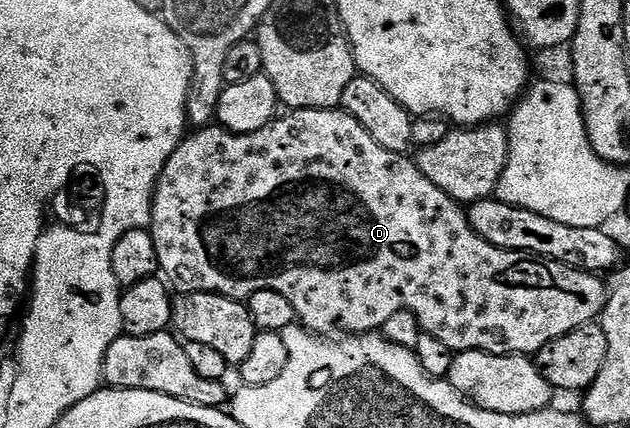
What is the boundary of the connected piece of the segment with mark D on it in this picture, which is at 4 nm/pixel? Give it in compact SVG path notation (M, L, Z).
M293 109L285 114L289 115L283 116L284 114L282 114L280 117L274 118L273 122L263 125L263 129L259 129L255 133L247 133L246 135L237 135L234 131L229 131L226 127L220 125L210 125L194 130L192 133L186 134L185 138L181 140L181 143L175 149L175 153L171 153L167 165L163 165L163 173L159 177L157 189L153 193L153 222L151 230L153 232L153 240L155 241L155 249L159 253L160 274L164 276L168 286L174 292L206 291L207 293L226 295L232 299L245 301L248 300L249 296L259 293L263 289L271 289L275 293L283 293L283 297L287 297L287 301L291 301L291 309L295 309L301 326L312 331L314 335L324 335L326 337L348 337L351 335L377 333L380 332L383 324L394 313L410 311L411 313L415 313L415 317L419 321L424 334L431 337L439 337L439 341L443 341L443 345L447 345L454 353L459 351L486 351L492 355L524 355L526 357L536 356L537 351L543 349L543 345L555 341L555 337L563 337L567 333L579 329L584 323L594 322L600 316L601 310L605 308L607 283L600 274L592 271L580 271L574 267L568 267L565 263L560 263L557 259L530 255L528 251L499 249L495 245L483 241L483 237L479 237L471 229L466 208L462 204L458 203L457 200L450 197L447 193L443 193L443 189L439 189L439 185L435 185L435 181L427 181L427 177L417 168L416 162L408 154L400 155L399 153L391 153L391 149L383 149L383 145L379 145L379 141L375 141L371 137L371 133L367 133L367 129L363 129L363 125L359 125L359 121L355 121L355 117L351 117L346 111L340 109L307 109L306 111Z

